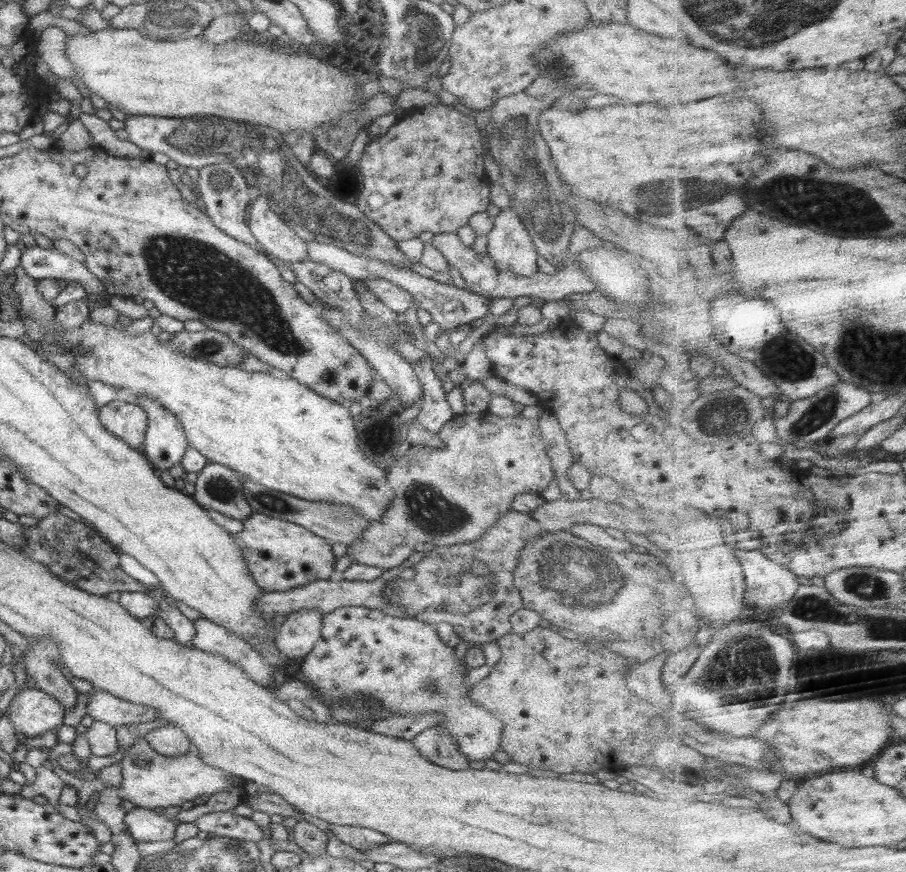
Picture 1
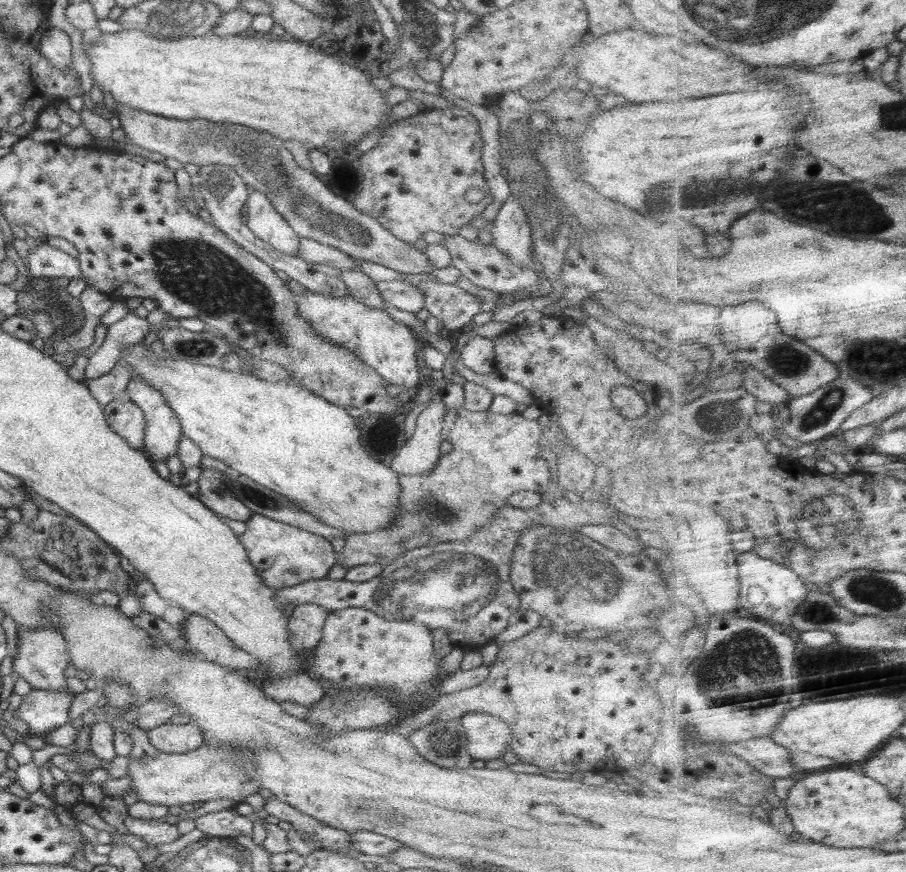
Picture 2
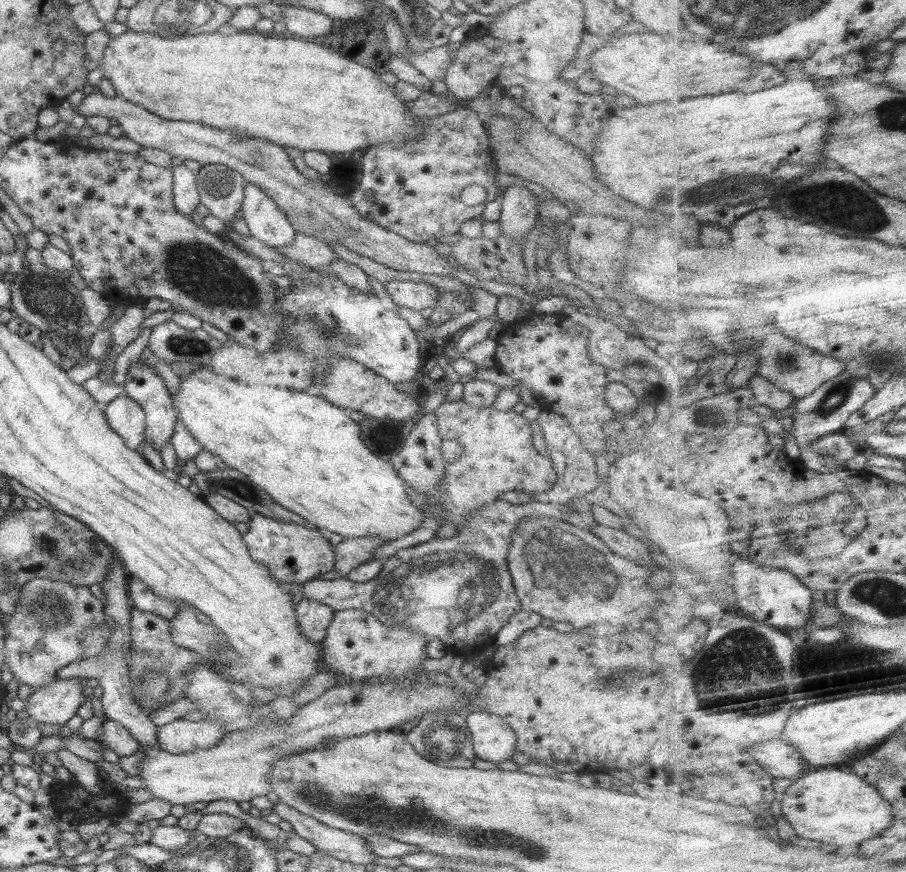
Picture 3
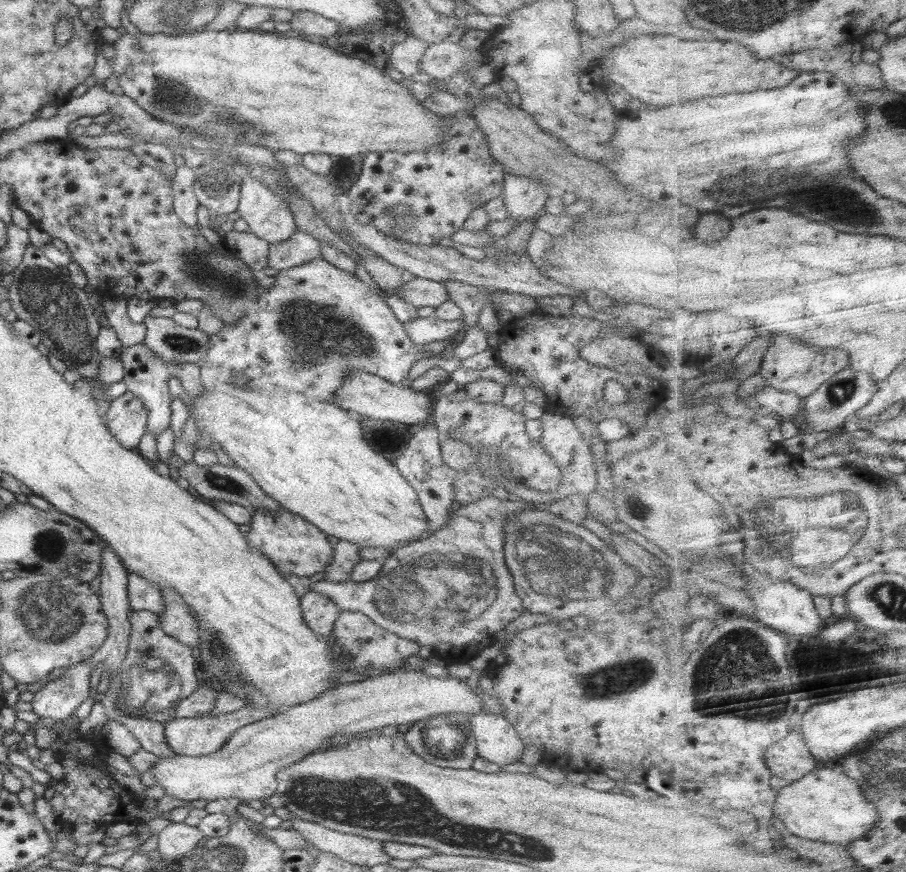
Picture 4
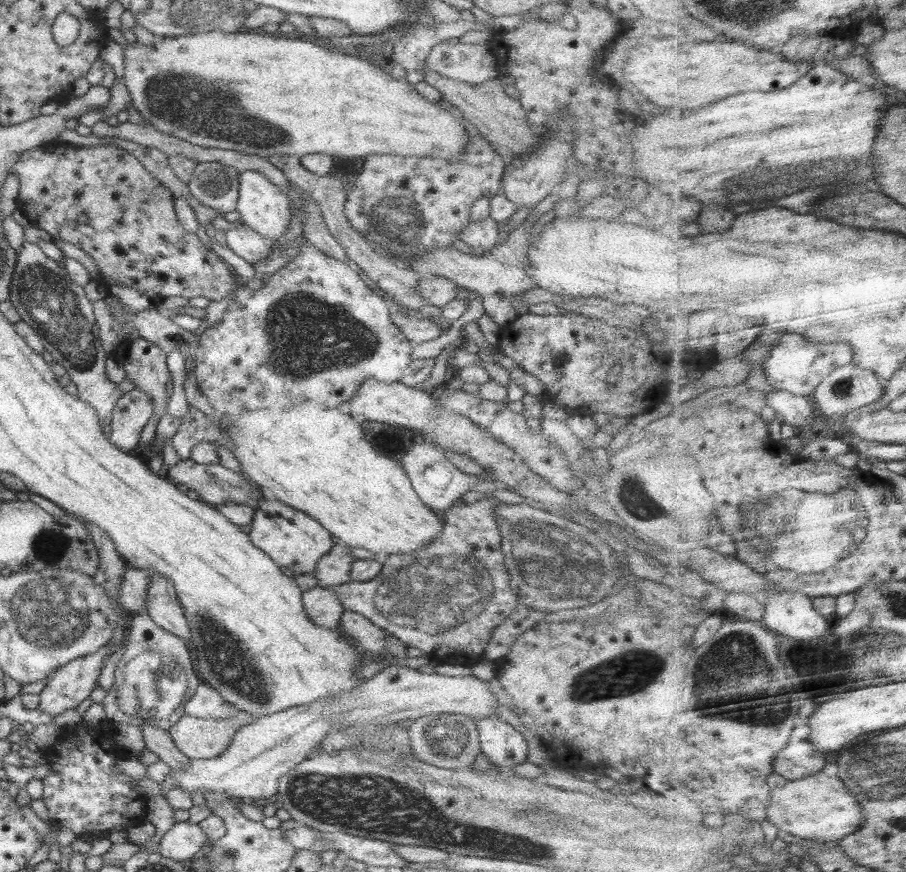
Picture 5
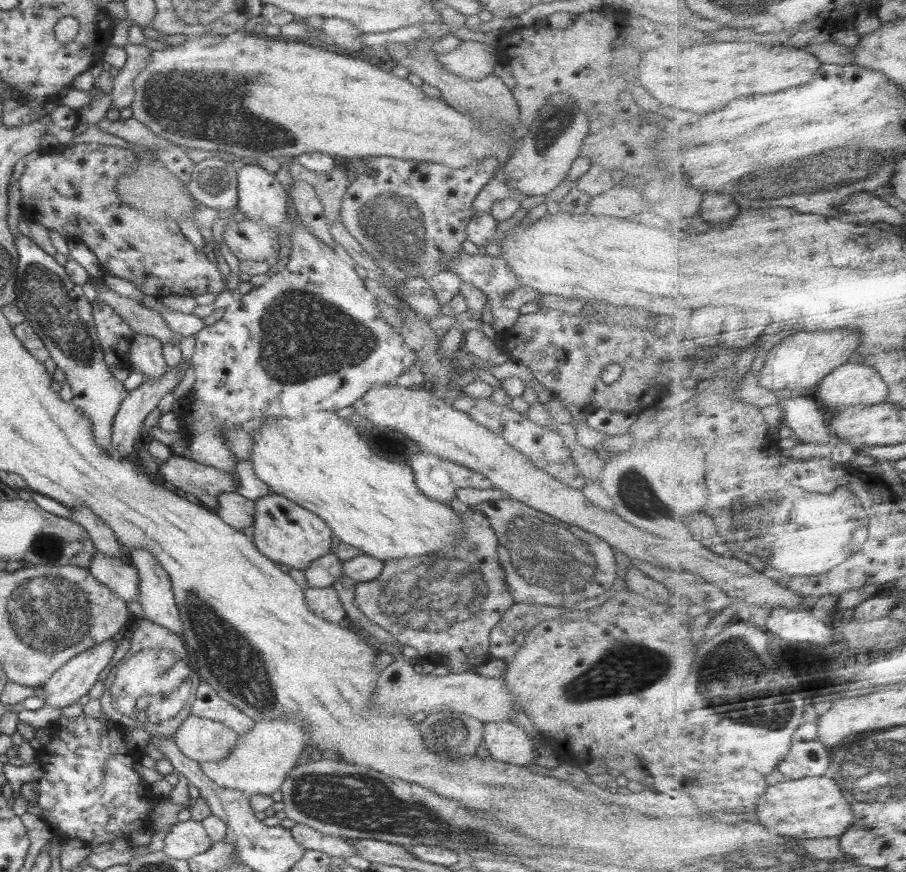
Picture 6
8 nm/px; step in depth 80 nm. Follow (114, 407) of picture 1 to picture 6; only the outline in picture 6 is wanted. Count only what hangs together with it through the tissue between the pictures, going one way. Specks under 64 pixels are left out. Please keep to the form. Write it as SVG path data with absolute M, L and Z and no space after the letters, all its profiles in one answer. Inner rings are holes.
M183 360L179 367L168 367L166 372L158 378L156 382L143 382L136 390L128 392L128 395L121 402L118 412L113 420L113 436L111 437L112 448L119 457L129 458L136 451L134 444L140 442L140 436L144 435L144 419L150 412L158 411L157 406L160 400L166 395L174 391L174 388L181 382L187 369L187 364Z

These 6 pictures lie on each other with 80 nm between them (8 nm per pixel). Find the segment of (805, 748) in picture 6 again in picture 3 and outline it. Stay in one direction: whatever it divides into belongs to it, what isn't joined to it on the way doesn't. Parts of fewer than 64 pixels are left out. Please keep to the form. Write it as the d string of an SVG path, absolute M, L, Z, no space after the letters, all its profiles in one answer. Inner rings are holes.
M775 739L762 743L750 748L748 752L766 772L770 772L775 778L797 779L804 777L811 770L806 766L800 748L788 744L786 740Z

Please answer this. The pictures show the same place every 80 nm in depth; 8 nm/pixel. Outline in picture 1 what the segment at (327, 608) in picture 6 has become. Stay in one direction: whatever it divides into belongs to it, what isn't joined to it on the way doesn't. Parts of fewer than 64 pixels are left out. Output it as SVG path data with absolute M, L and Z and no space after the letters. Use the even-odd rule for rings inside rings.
M314 609L291 612L280 625L275 642L280 654L291 665L296 665L314 648L320 638L323 615Z

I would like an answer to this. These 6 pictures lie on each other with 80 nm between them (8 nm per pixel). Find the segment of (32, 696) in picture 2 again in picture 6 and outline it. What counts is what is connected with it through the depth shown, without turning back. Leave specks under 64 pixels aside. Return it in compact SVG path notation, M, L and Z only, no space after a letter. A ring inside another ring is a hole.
M104 641L70 658L42 685L45 704L61 710L78 702L108 671L115 648L114 641Z

